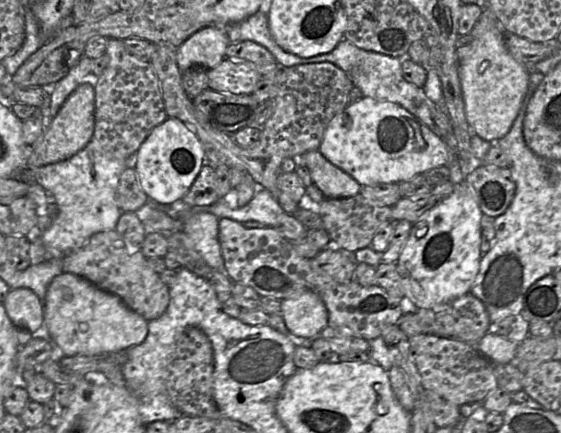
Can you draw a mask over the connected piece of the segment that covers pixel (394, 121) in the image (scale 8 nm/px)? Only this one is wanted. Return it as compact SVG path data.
M363 97L348 104L327 126L318 149L361 186L408 181L432 168L448 166L455 151L423 122L396 103Z

